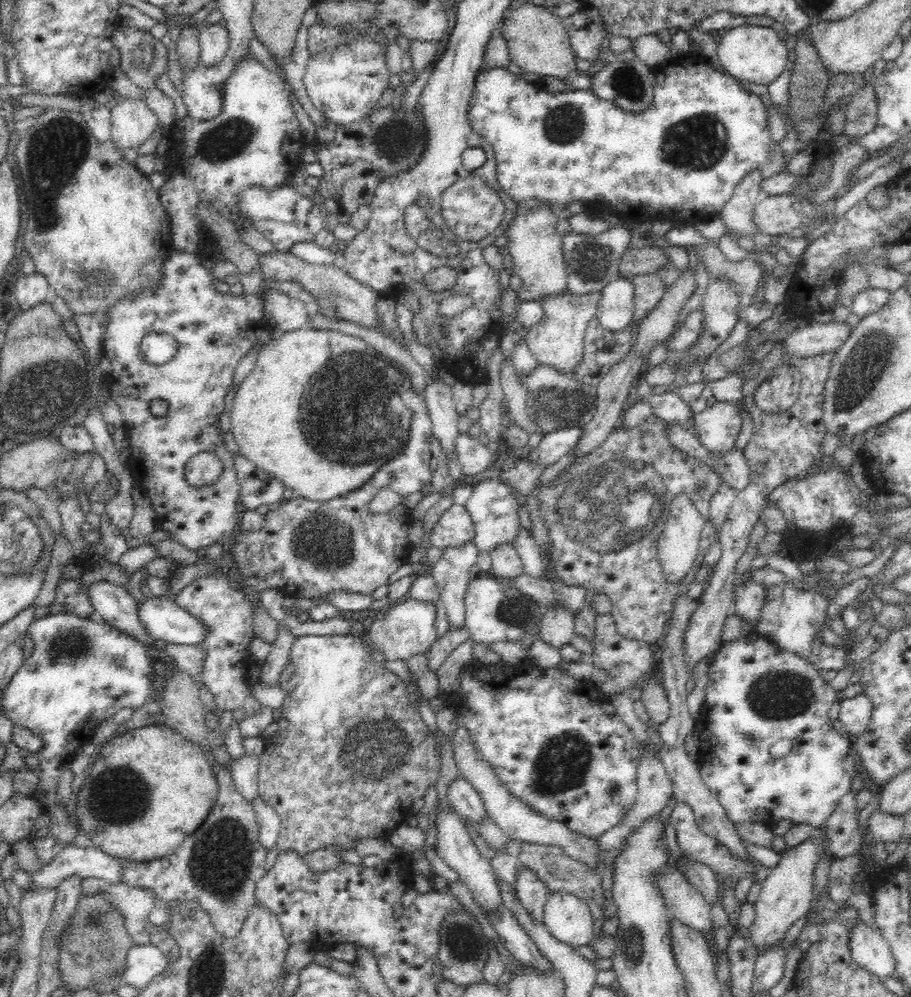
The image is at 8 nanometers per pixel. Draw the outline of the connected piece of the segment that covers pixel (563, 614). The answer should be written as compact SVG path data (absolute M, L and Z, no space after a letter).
M561 602L545 608L539 627L541 638L558 648L570 644L570 638L575 632L573 613L568 611Z

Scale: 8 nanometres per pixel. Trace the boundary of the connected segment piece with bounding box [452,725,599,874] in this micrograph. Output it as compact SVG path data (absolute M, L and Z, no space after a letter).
M464 727L452 728L453 731L453 744L454 744L454 759L457 765L459 776L464 777L475 788L485 804L487 810L487 816L490 817L499 827L504 835L508 836L510 840L516 840L523 843L534 843L536 845L556 845L564 849L564 852L576 859L577 861L587 864L590 868L594 869L599 874L599 870L596 869L596 860L598 860L598 839L597 837L586 837L582 833L574 833L566 827L566 825L546 818L540 813L534 812L526 803L522 802L519 798L516 798L510 791L502 785L502 782L498 781L498 776L494 773L494 769L490 769L486 762L483 762L479 758L479 752L474 749L474 745L470 743L470 734L466 733Z

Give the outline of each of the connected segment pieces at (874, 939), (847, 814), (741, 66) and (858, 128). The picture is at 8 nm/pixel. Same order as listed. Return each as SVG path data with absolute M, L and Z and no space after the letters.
M860 917L850 928L848 946L856 966L868 970L876 978L893 976L895 961L888 942L874 926L866 924Z
M854 792L844 794L825 820L828 853L837 858L850 856L862 846L864 831L858 827Z
M741 26L723 30L717 35L717 56L723 71L738 81L746 81L756 85L770 85L790 65L788 61L789 50L786 40L778 35L776 30L766 26Z
M864 83L852 94L846 109L846 126L842 134L860 137L876 127L877 102L872 84Z

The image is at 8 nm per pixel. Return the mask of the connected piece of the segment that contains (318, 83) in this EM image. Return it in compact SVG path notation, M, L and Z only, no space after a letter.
M358 39L351 45L342 45L330 52L316 54L309 59L303 83L313 105L327 120L344 127L368 115L378 106L386 90L391 73L387 70L386 50L370 39Z

